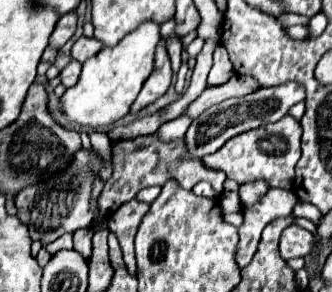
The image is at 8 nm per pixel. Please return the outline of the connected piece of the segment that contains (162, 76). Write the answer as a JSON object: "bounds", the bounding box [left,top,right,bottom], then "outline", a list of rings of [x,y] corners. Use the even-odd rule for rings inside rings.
{"bounds":[130,40,172,114],"outline":[[[164,40],[160,42],[158,50],[156,50],[156,68],[154,72],[150,74],[148,82],[142,86],[138,98],[134,100],[130,112],[136,114],[140,108],[148,106],[150,102],[158,100],[160,96],[166,94],[168,86],[170,86],[170,78],[172,78],[172,70],[170,70],[170,60],[168,60],[168,54],[166,54],[166,48],[164,48]]]}

